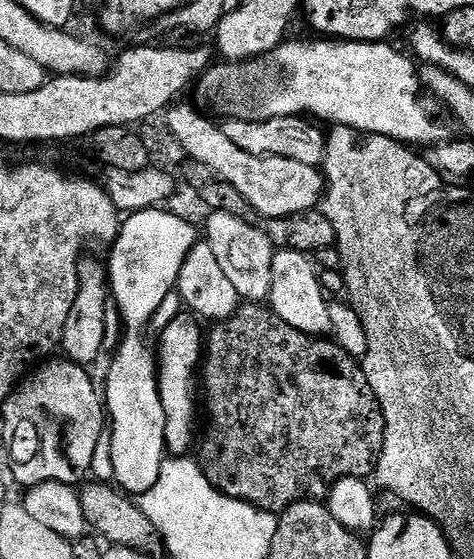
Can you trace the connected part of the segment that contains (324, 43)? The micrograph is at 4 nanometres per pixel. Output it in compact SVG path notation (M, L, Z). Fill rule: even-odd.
M287 39L272 52L253 57L251 61L211 64L197 82L196 89L202 92L208 104L223 109L227 118L236 121L267 121L309 115L319 122L330 121L331 126L346 125L363 135L391 137L410 147L429 147L451 140L449 127L434 117L433 111L422 102L424 86L419 70L414 70L415 62L405 52L397 53L390 43L380 41L314 40L318 41Z

